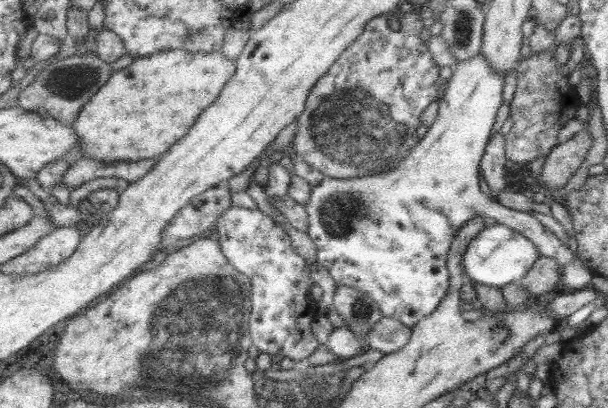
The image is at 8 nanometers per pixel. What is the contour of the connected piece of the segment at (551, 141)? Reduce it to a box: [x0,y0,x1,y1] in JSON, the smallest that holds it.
[505,37,586,164]

